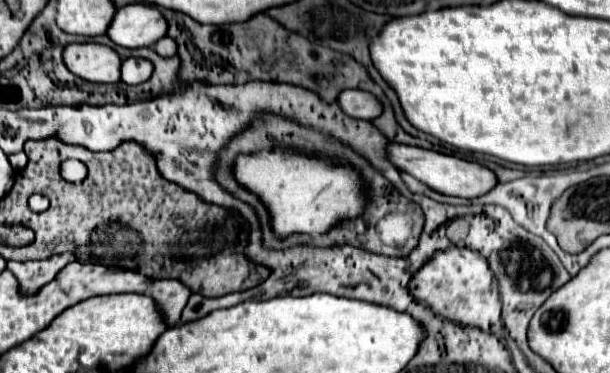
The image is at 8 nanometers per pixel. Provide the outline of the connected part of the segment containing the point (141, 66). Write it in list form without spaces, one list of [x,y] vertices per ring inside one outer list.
[[[128,58],[122,62],[120,78],[126,84],[142,84],[150,78],[150,74],[152,74],[152,62],[144,58]]]

